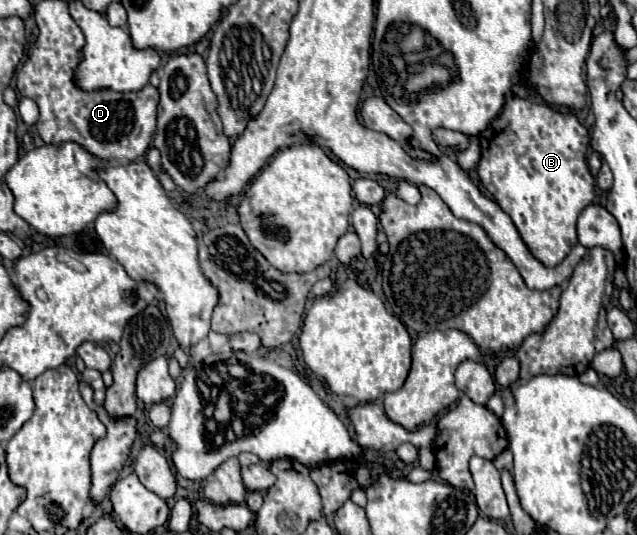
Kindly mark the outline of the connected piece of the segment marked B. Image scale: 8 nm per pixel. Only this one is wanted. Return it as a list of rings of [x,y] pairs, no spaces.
[[[510,92],[500,116],[478,138],[482,146],[482,156],[478,162],[482,186],[512,218],[532,256],[548,268],[558,266],[578,244],[578,214],[594,200],[594,178],[586,164],[586,152],[590,144],[586,128],[572,114],[560,114],[546,104],[534,104]]]

